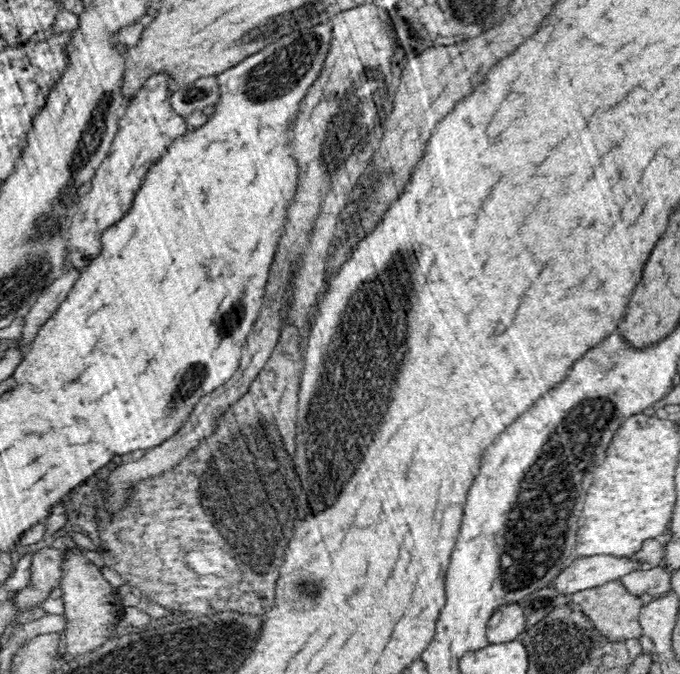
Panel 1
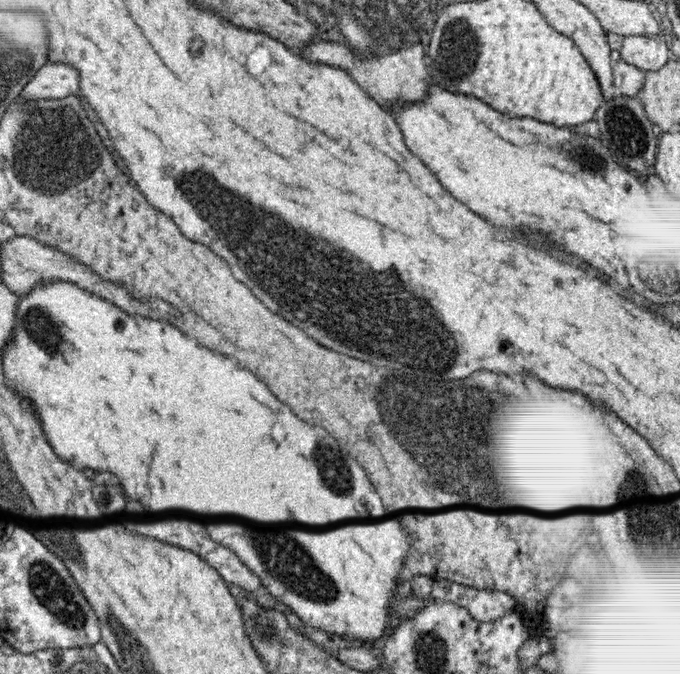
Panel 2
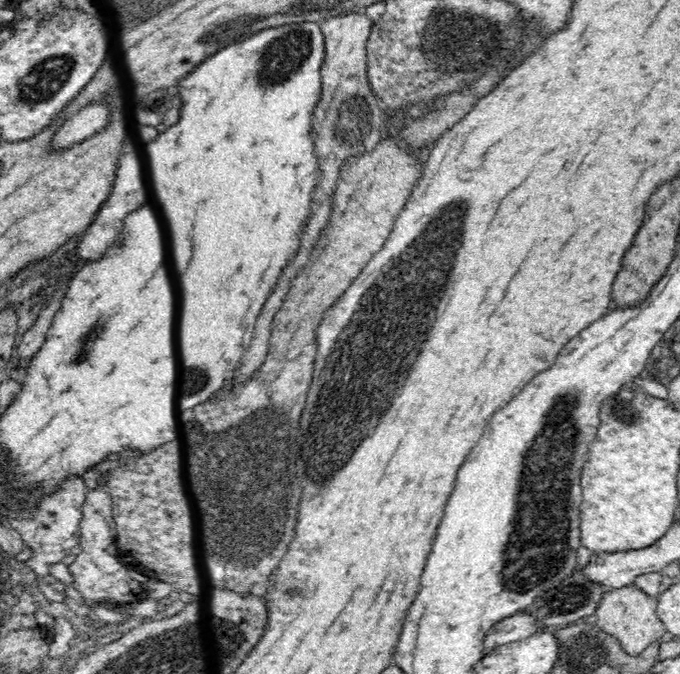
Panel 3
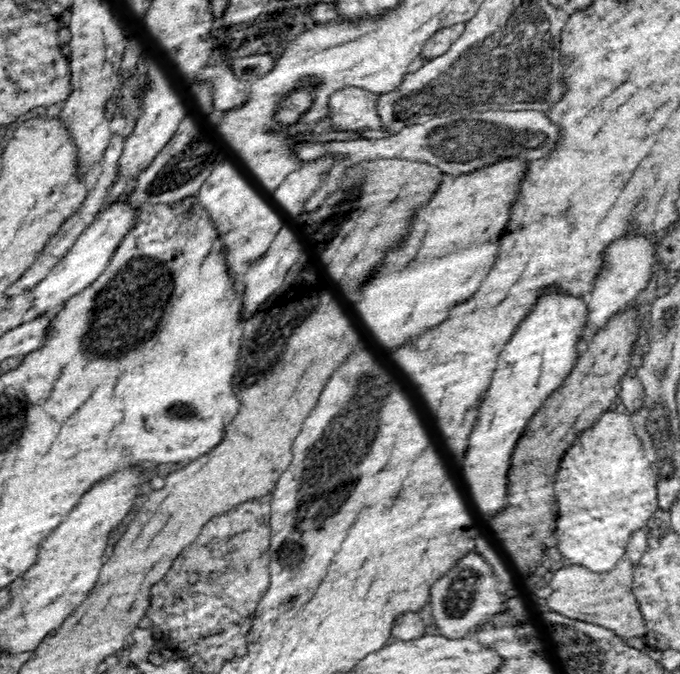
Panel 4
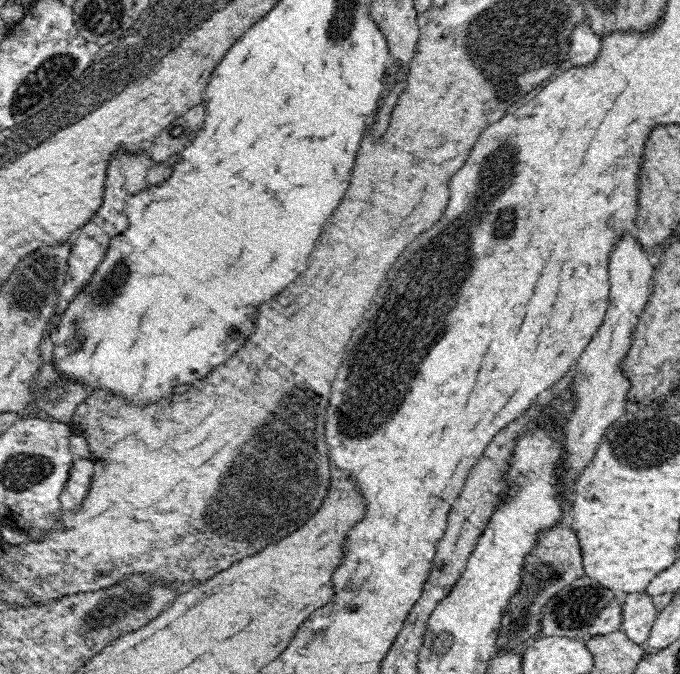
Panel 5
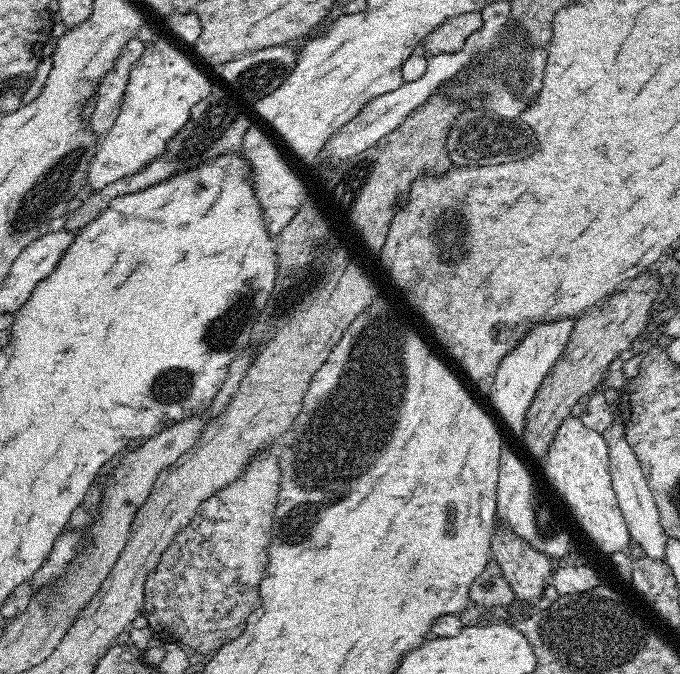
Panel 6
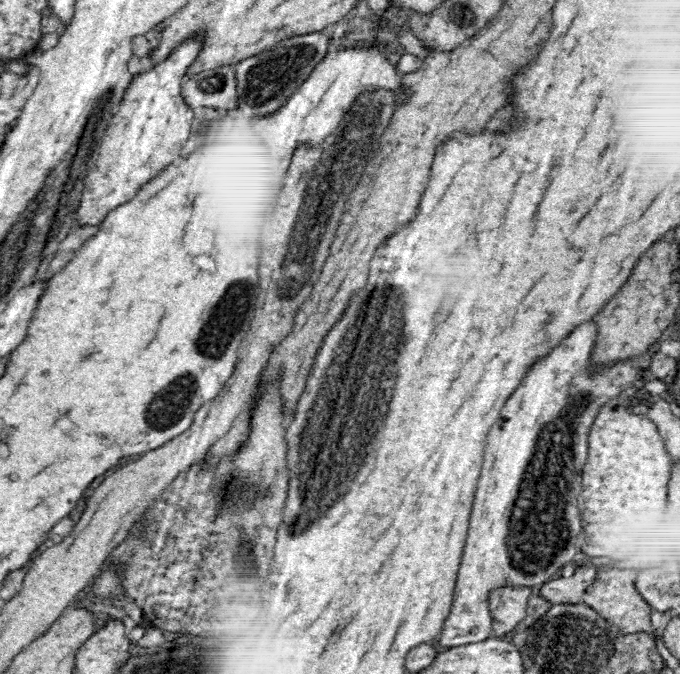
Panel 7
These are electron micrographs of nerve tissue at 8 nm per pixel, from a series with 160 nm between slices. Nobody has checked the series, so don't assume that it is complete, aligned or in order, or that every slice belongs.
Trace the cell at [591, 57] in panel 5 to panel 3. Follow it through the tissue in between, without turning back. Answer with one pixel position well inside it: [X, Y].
[553, 10]

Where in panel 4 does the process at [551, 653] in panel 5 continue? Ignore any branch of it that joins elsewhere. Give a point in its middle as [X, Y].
[431, 666]

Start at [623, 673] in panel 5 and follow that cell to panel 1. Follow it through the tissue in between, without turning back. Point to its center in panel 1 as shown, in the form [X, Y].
[618, 614]

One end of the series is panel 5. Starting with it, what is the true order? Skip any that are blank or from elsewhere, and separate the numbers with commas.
5, 2, 3, 1, 7, 6, 4

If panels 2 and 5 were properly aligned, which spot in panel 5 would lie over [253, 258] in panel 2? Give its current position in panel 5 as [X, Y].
[430, 244]

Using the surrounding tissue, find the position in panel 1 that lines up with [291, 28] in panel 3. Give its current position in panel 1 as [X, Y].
[308, 27]

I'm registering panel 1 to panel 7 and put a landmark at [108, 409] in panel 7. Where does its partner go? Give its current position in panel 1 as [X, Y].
[112, 413]

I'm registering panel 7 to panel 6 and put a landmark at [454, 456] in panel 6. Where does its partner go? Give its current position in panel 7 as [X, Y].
[428, 469]

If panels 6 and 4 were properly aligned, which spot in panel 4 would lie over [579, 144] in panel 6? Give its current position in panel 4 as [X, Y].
[579, 128]

